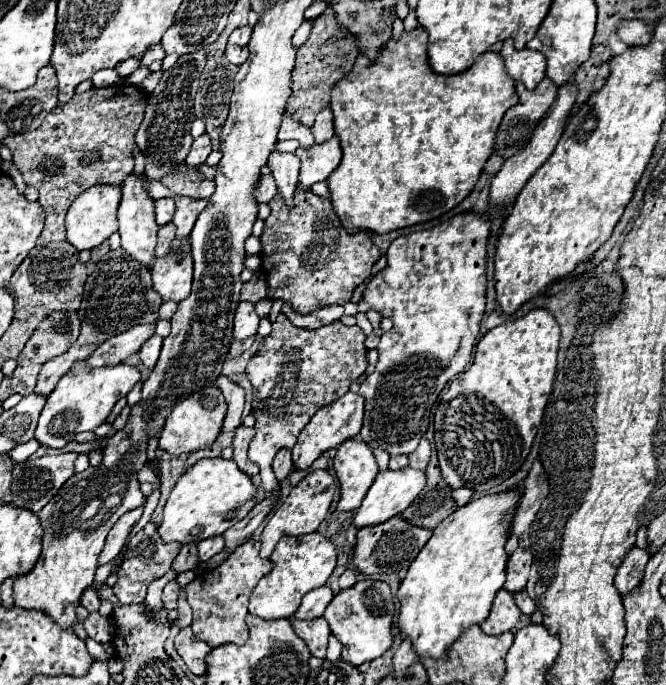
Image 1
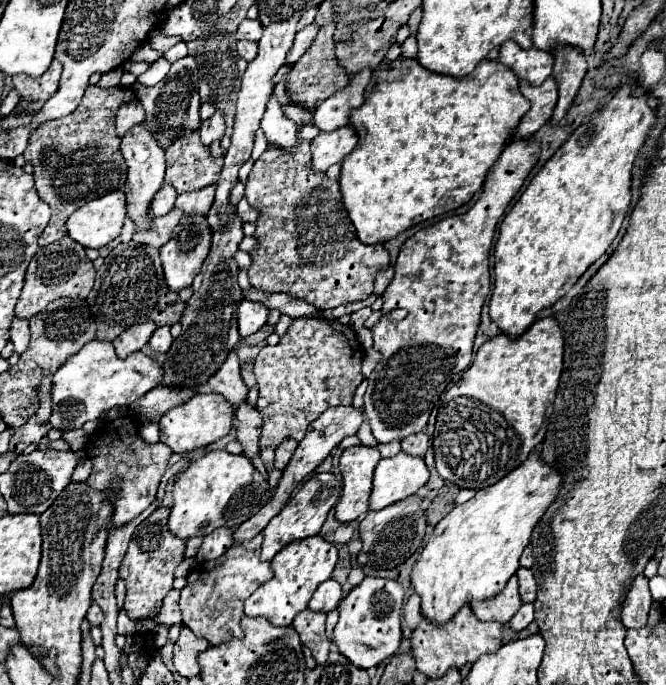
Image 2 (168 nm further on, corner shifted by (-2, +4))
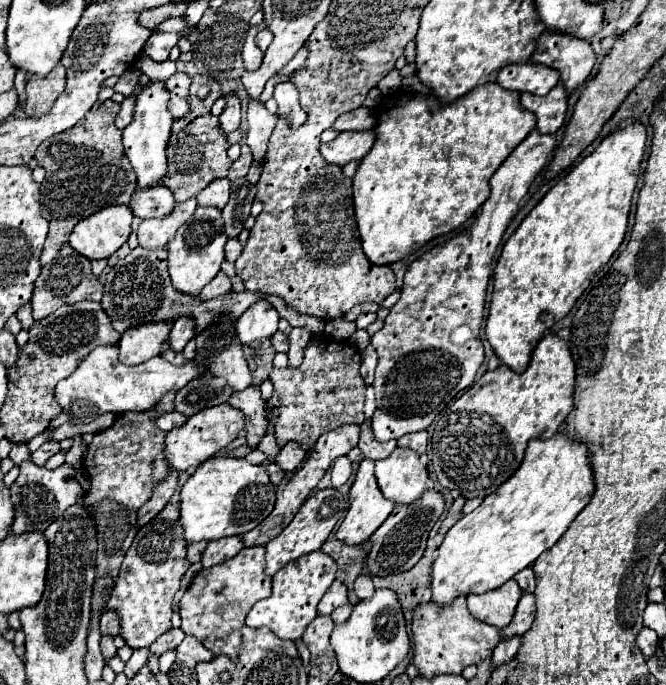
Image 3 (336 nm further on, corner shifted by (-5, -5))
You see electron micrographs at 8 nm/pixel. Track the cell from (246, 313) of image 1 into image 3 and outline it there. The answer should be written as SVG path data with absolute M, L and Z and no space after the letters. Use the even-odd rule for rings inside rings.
M261 300L247 308L247 312L237 318L235 322L237 338L241 340L241 344L269 338L277 332L277 322L279 322L277 310L267 300Z

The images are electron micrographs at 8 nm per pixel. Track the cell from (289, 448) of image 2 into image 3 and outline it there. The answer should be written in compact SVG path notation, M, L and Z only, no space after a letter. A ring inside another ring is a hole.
M289 442L289 444L285 444L285 446L281 448L281 452L277 454L275 464L277 464L281 470L291 472L291 470L295 470L295 468L303 462L303 458L305 458L305 450L303 450L297 442Z

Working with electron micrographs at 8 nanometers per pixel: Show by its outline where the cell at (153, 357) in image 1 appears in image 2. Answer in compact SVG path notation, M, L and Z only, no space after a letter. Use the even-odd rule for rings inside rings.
M164 325L164 327L158 327L150 339L150 347L156 351L156 353L166 353L172 345L172 335L170 335L170 325Z

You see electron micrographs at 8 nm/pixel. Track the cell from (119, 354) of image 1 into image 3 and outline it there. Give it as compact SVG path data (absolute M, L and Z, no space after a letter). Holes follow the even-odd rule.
M151 322L127 330L119 340L119 360L127 366L135 366L157 356L167 334L167 322Z

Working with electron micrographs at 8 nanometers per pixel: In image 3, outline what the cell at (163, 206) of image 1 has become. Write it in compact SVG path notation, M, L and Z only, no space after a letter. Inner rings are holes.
M159 184L155 188L137 188L129 208L139 218L165 218L175 208L173 194L167 186Z

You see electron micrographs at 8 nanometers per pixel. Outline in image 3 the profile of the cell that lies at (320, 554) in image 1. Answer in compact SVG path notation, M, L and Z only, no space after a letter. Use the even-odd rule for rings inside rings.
M317 550L313 554L305 554L293 562L289 562L283 570L279 570L273 576L273 594L265 600L259 600L247 614L245 624L251 628L269 628L279 638L287 640L299 640L307 628L307 624L317 616L317 604L327 592L327 588L333 584L337 572L337 562Z

